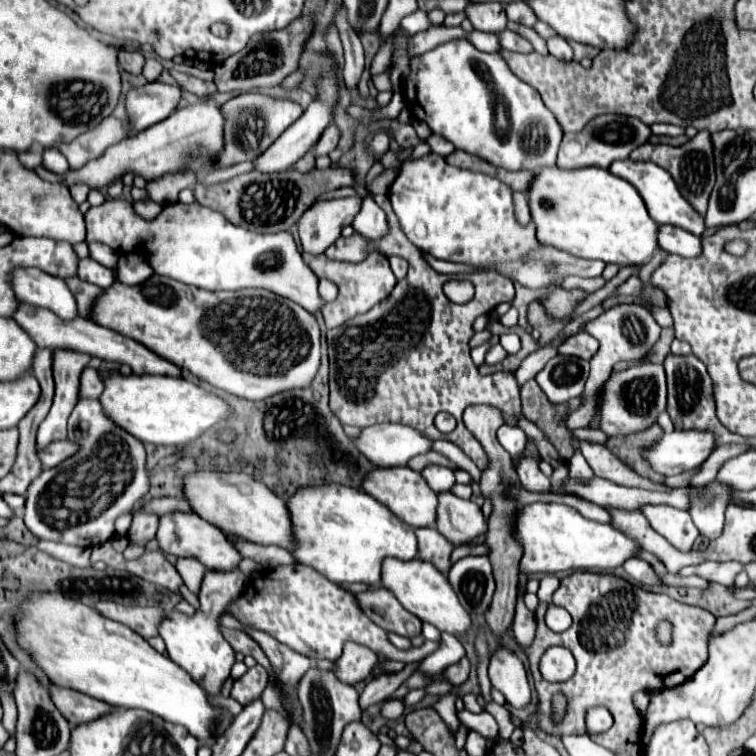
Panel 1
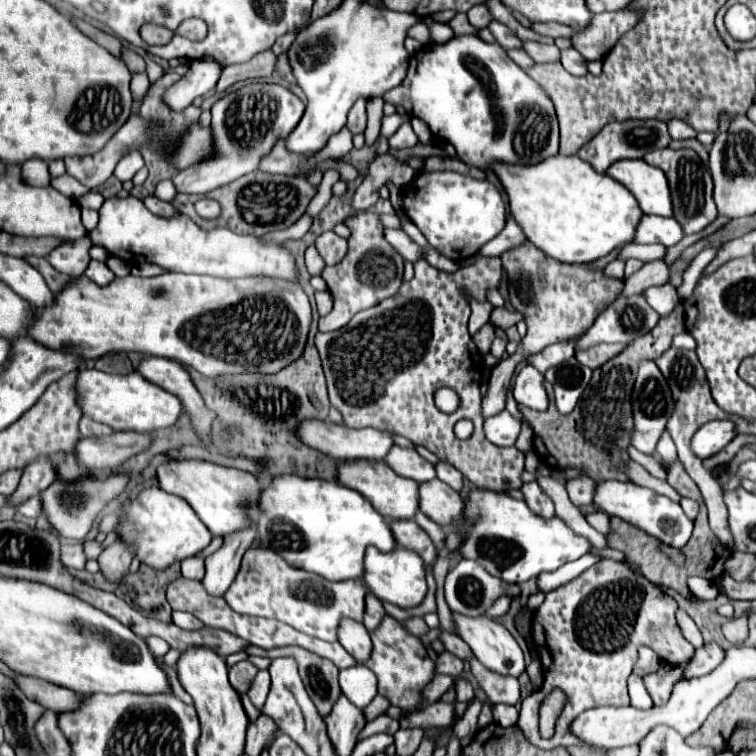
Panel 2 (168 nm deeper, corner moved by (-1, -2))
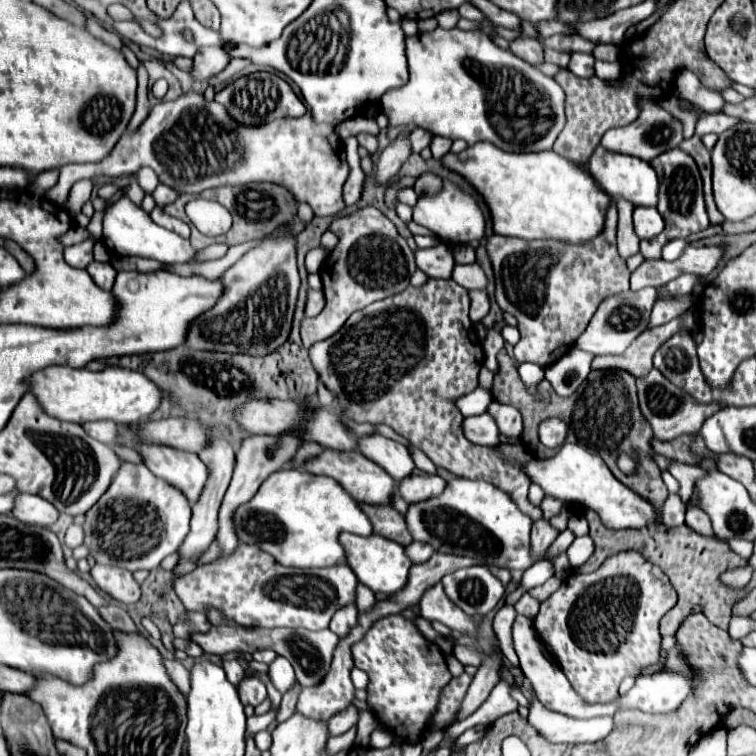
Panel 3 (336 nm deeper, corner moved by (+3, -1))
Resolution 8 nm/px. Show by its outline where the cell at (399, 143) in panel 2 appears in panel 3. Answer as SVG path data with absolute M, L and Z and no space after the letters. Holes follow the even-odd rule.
M416 128L412 134L410 134L410 144L412 144L412 150L414 152L422 152L426 146L430 146L434 134L422 130L422 128Z

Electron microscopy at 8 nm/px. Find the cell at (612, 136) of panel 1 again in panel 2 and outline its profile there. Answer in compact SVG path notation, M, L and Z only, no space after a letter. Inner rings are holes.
M630 119L630 121L614 121L610 125L604 125L602 131L588 141L576 155L584 161L588 161L598 173L606 173L606 169L620 161L620 159L642 159L644 153L652 151L652 149L664 149L670 143L670 135L666 131L666 123L658 121L658 119L648 119L648 121L640 121L640 119Z

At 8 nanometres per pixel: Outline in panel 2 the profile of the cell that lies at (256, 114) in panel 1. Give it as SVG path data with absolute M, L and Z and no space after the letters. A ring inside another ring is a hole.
M252 83L228 93L212 105L212 155L190 169L180 171L172 181L178 193L208 193L216 187L252 173L260 167L262 157L270 153L276 141L286 139L304 115L304 103L280 85Z

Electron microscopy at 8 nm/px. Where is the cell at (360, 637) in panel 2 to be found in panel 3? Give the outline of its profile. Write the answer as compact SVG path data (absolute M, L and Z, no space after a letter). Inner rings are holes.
M348 604L346 608L338 610L338 612L332 616L330 630L342 638L342 636L346 636L346 634L348 634L348 632L354 628L354 624L356 624L356 618L358 618L356 604Z

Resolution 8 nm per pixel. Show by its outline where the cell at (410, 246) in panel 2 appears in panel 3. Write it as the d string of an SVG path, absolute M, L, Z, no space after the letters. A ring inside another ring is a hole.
M438 244L434 248L416 250L416 264L420 270L424 270L430 278L452 278L452 270L456 266L452 248L446 244Z

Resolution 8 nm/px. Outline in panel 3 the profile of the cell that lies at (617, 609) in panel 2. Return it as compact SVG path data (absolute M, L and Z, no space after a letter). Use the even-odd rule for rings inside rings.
M626 550L612 554L604 564L590 572L570 576L558 592L554 592L546 602L542 602L538 616L534 618L534 628L540 640L552 646L558 656L558 666L570 680L572 688L590 704L612 702L618 696L618 686L624 676L640 676L640 670L652 666L660 660L660 618L674 608L676 592L668 576L654 564L650 564L640 552Z

